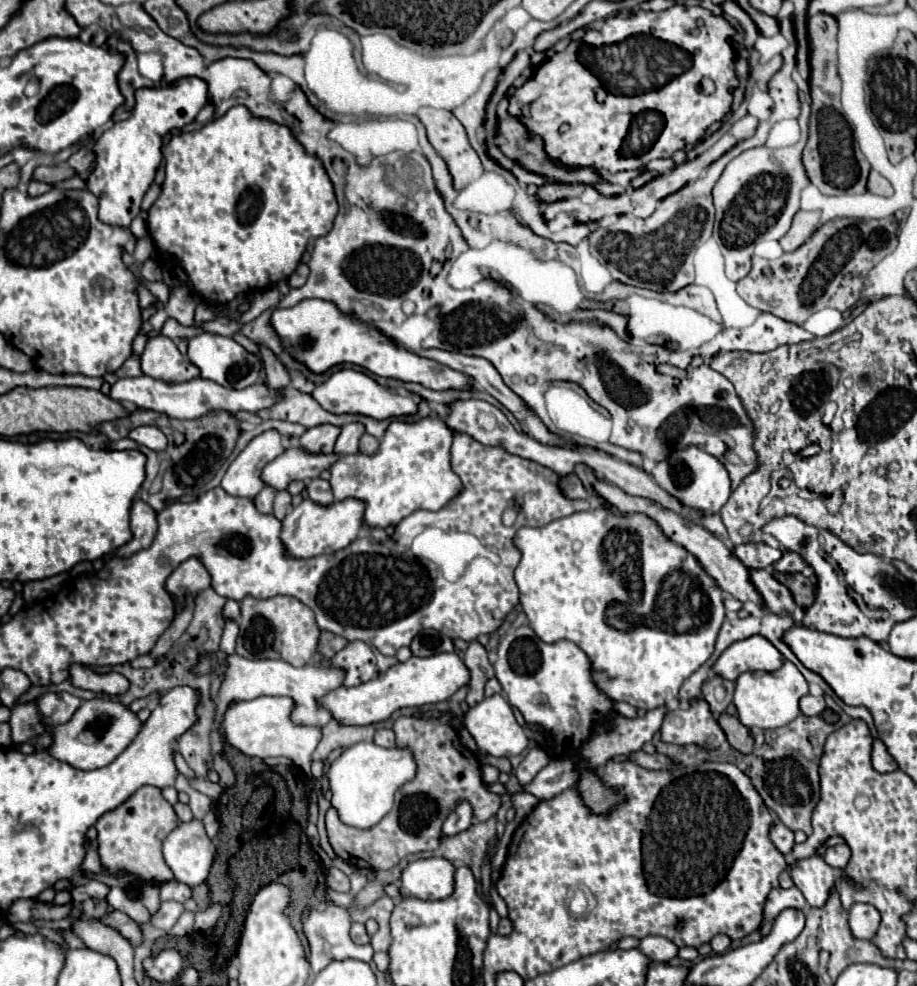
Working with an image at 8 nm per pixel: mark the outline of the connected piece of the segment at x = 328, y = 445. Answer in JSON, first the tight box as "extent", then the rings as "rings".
{"extent":[300,424,340,452],"rings":[[[320,424],[314,428],[308,428],[302,434],[302,442],[300,446],[308,452],[332,452],[334,450],[334,442],[340,434],[340,426],[334,424]]]}

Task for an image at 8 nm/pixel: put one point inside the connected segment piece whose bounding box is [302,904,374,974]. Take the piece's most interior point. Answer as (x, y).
(327, 932)

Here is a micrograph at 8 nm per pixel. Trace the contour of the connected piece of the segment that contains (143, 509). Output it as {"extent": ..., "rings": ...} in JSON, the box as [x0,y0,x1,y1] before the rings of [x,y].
{"extent":[130,500,156,548],"rings":[[[134,500],[132,512],[130,512],[130,528],[134,534],[134,540],[140,542],[140,548],[146,548],[154,536],[156,536],[156,512],[142,500]]]}

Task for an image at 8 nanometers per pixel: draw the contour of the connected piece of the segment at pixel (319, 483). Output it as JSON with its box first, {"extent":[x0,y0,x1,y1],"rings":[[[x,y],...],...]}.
{"extent":[306,478,334,506],"rings":[[[322,478],[310,480],[310,482],[306,484],[306,492],[308,492],[308,496],[310,496],[314,502],[318,502],[318,504],[328,506],[328,504],[334,502],[332,488],[330,488],[330,484],[328,484],[326,480],[322,480]]]}

